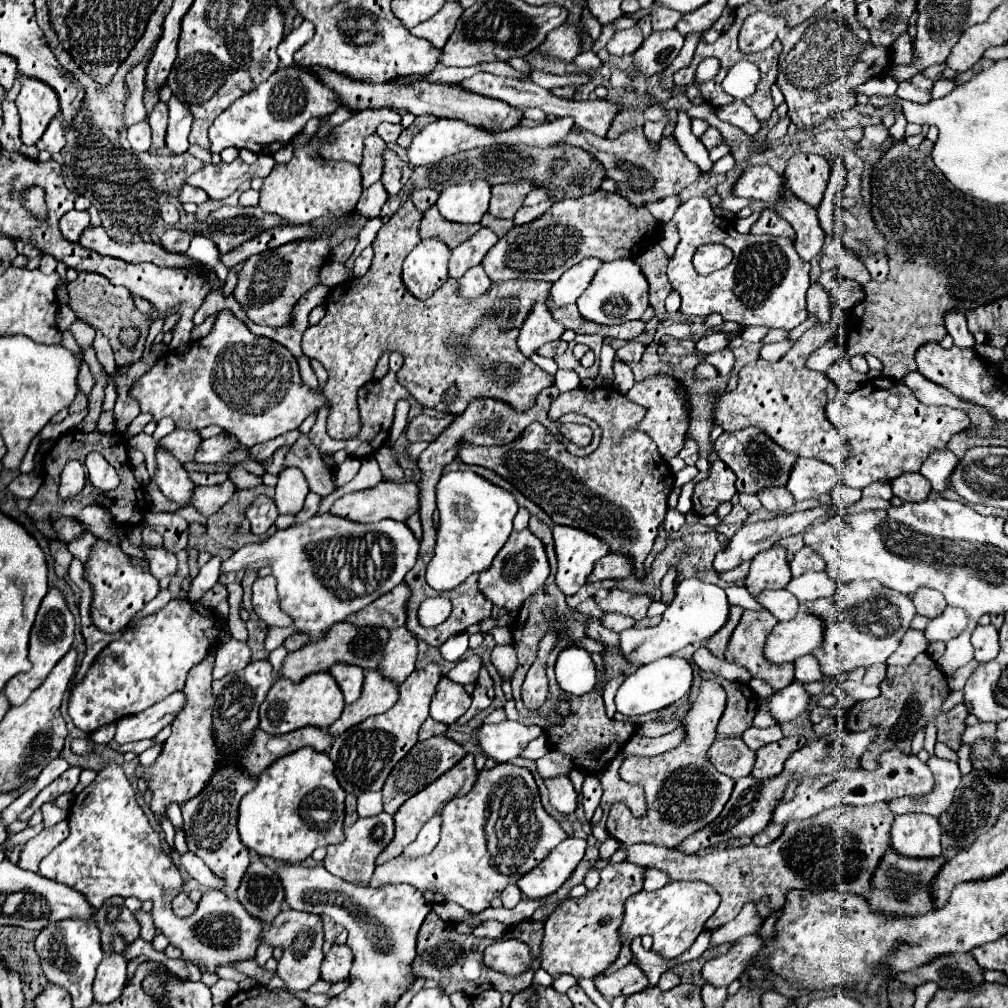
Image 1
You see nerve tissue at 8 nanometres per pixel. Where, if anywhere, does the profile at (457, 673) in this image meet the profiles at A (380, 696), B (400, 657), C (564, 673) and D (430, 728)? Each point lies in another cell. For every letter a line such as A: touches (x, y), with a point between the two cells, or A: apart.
A: apart
B: apart
C: apart
D: apart

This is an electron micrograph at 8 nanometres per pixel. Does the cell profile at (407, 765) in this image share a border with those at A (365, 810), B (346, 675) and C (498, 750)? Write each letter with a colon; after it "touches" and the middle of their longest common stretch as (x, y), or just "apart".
A: touches (382, 801)
B: apart
C: apart

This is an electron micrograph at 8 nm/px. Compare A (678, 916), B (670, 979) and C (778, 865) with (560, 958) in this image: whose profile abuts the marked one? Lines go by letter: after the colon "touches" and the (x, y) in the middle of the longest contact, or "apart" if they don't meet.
A: touches (623, 914)
B: apart
C: touches (636, 863)

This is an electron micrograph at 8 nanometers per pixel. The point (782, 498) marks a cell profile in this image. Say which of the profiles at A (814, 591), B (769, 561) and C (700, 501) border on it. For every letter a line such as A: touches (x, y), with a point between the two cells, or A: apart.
A: apart
B: apart
C: apart

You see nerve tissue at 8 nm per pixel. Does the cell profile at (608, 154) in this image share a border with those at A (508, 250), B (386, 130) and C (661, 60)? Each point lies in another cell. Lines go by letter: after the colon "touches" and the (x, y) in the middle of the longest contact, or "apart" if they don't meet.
A: touches (628, 200)
B: apart
C: apart

